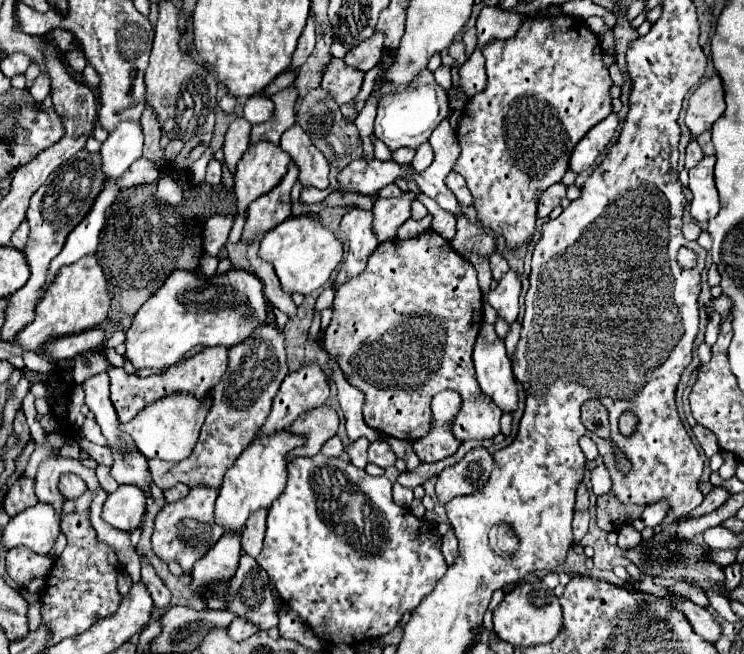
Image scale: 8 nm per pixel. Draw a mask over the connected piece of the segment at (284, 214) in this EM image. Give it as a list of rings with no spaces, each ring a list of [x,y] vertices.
[[[291,162],[283,180],[271,192],[267,192],[265,196],[259,196],[259,200],[251,202],[251,206],[247,208],[249,216],[247,216],[247,222],[243,228],[243,238],[241,238],[243,244],[247,244],[247,240],[253,240],[255,236],[269,232],[271,228],[275,228],[277,224],[281,224],[283,220],[287,220],[291,216],[289,192],[293,188],[293,184],[297,182],[297,176],[299,176],[299,166],[295,162]]]

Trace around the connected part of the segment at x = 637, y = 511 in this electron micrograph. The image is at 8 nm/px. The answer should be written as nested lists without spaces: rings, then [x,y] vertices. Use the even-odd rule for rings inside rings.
[[[613,494],[597,496],[595,502],[595,514],[597,514],[597,526],[607,532],[617,532],[623,524],[633,522],[643,512],[643,506],[637,504],[623,504]]]

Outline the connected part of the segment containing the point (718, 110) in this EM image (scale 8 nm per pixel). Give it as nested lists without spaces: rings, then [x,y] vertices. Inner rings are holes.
[[[711,76],[689,98],[685,124],[691,130],[691,136],[695,138],[705,130],[711,130],[711,126],[723,114],[723,110],[725,110],[725,100],[723,100],[721,78]]]

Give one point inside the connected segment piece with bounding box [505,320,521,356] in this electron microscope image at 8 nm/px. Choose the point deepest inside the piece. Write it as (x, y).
(512, 336)

